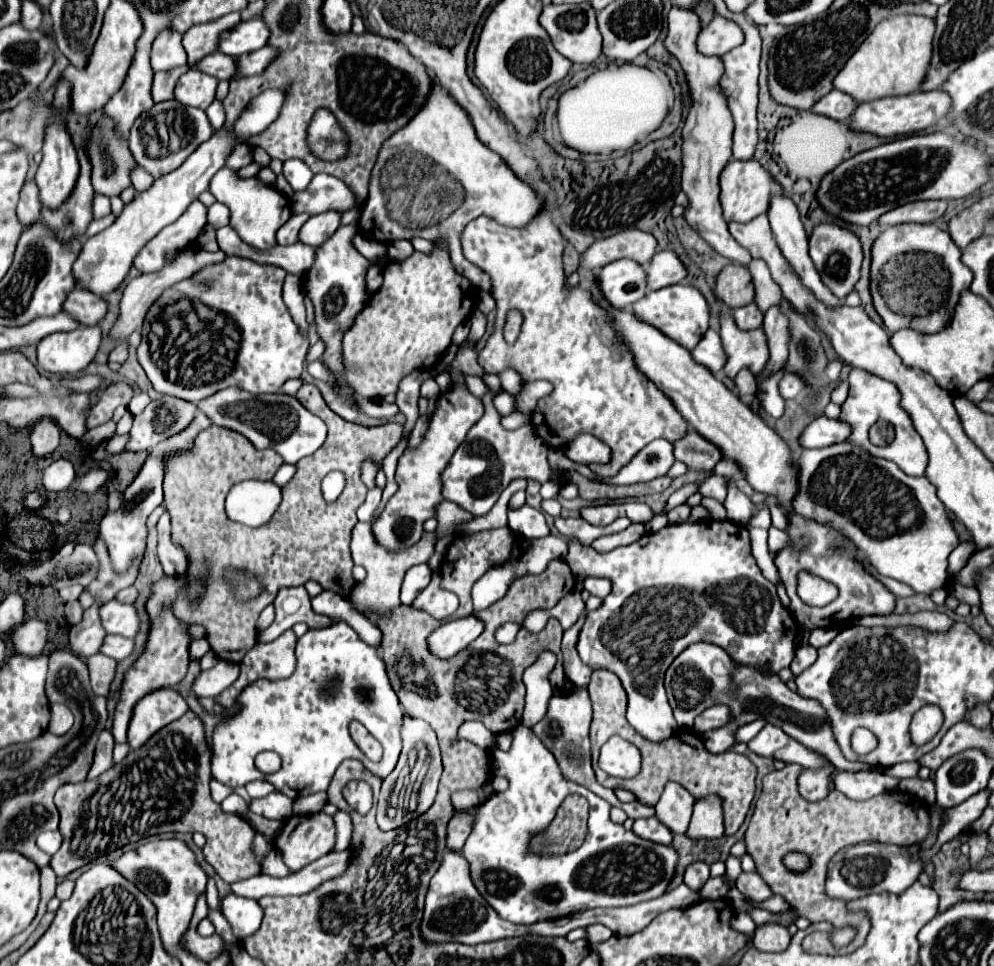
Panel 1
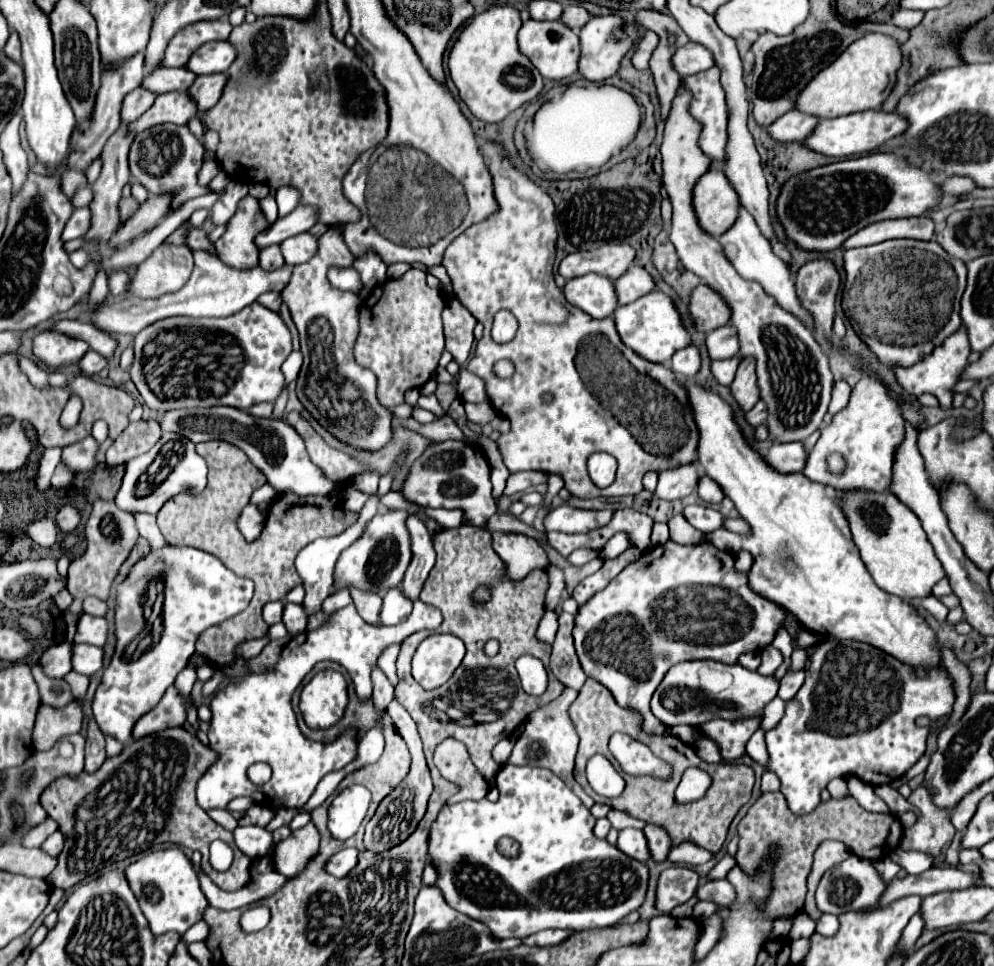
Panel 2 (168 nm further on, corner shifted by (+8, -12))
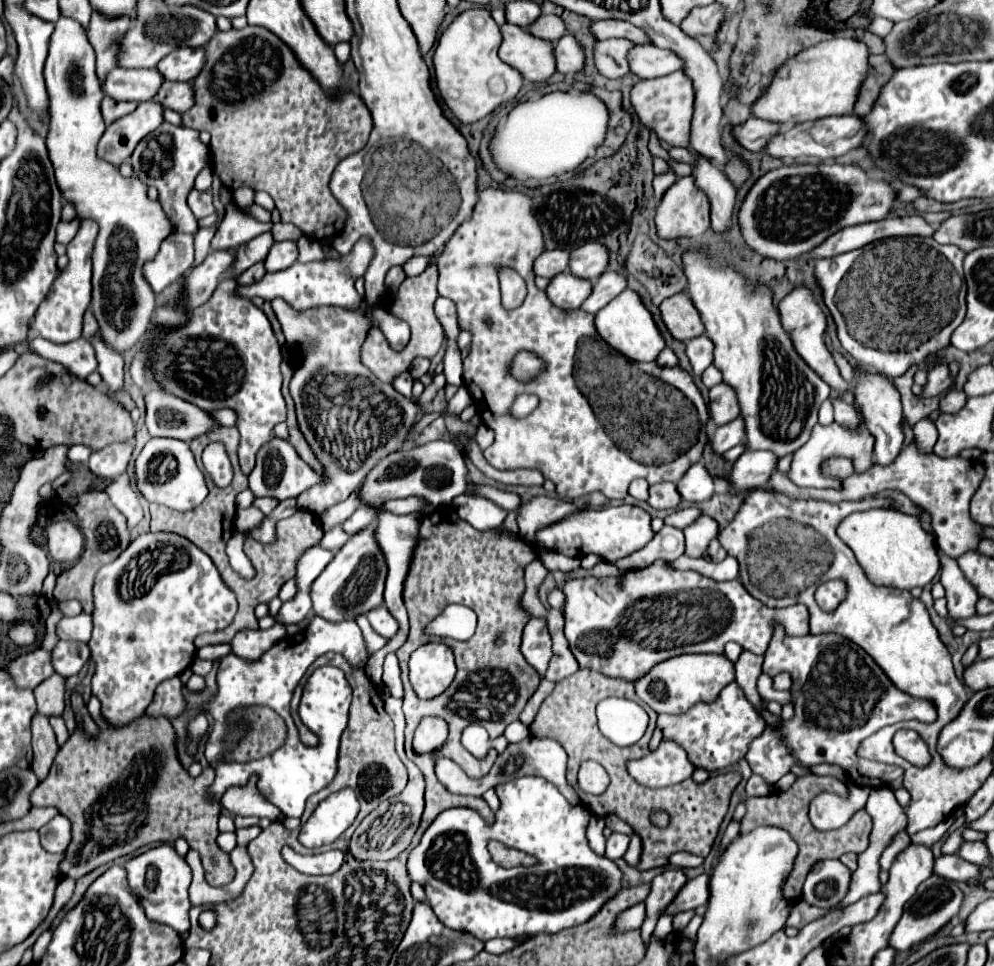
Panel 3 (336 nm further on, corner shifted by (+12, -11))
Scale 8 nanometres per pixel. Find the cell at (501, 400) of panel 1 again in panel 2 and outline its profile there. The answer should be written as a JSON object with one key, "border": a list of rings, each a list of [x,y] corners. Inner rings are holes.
{"border":[[[482,402],[482,404],[464,404],[466,408],[466,416],[470,422],[476,422],[480,426],[488,424],[494,416],[496,416],[496,410],[492,410],[492,406],[488,402]]]}

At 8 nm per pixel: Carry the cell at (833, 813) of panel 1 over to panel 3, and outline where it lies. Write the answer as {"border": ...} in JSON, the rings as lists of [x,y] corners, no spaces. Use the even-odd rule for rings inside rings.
{"border":[[[808,775],[808,777],[798,777],[798,781],[788,791],[778,791],[778,793],[766,795],[766,797],[750,797],[750,799],[746,799],[746,815],[740,821],[740,833],[750,833],[752,829],[762,827],[762,825],[774,825],[774,827],[786,829],[792,835],[792,839],[798,843],[798,849],[800,851],[798,851],[798,857],[794,861],[794,869],[792,869],[790,877],[784,883],[784,897],[790,903],[800,901],[804,877],[808,875],[808,871],[812,869],[812,865],[816,861],[822,861],[822,859],[838,859],[840,855],[844,855],[848,851],[852,851],[852,853],[858,855],[858,853],[866,851],[866,847],[870,845],[872,819],[870,819],[870,815],[864,809],[856,811],[846,825],[842,825],[840,829],[834,829],[834,831],[818,831],[810,823],[810,819],[808,819],[808,805],[810,805],[810,801],[816,795],[820,795],[824,791],[836,793],[840,797],[848,797],[848,787],[842,781],[838,781],[834,777]]]}

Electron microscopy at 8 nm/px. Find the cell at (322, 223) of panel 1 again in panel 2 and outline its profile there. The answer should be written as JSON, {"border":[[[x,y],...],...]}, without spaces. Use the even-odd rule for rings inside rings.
{"border":[[[308,232],[292,236],[280,244],[280,250],[282,250],[284,262],[288,266],[298,266],[302,262],[308,262],[308,258],[312,258],[312,254],[316,254],[316,236],[312,236]]]}

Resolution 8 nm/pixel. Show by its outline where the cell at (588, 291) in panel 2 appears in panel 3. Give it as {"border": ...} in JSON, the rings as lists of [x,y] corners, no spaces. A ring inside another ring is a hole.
{"border":[[[560,273],[550,279],[550,285],[546,287],[548,299],[560,307],[560,309],[580,309],[584,303],[584,297],[592,291],[592,283],[588,279],[572,277],[570,273]]]}

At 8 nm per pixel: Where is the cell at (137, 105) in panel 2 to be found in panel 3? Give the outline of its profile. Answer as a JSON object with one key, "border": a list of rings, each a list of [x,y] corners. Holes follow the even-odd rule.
{"border":[[[104,97],[102,101],[102,117],[104,123],[110,125],[112,121],[132,113],[138,107],[138,103],[130,103],[130,101],[112,101],[112,97]]]}

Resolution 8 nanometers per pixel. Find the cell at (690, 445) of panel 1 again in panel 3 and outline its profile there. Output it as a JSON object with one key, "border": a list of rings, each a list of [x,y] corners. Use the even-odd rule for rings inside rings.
{"border":[[[664,481],[664,483],[650,485],[648,503],[650,503],[654,509],[672,509],[672,507],[678,507],[680,499],[682,499],[682,497],[680,497],[680,493],[676,493],[676,483]]]}

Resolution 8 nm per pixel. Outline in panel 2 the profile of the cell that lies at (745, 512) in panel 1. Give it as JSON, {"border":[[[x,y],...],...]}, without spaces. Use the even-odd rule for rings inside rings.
{"border":[[[700,474],[700,480],[698,480],[698,496],[708,502],[708,504],[718,504],[722,498],[724,498],[724,492],[722,488],[712,480],[708,478],[706,474]]]}

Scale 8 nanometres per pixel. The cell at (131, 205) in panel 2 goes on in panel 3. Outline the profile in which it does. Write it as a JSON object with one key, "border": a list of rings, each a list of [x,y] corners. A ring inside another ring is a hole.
{"border":[[[60,17],[56,21],[56,29],[50,37],[50,53],[44,67],[44,79],[50,95],[50,131],[46,137],[46,147],[56,171],[56,183],[64,193],[64,199],[76,205],[76,213],[80,221],[94,219],[100,225],[100,233],[92,255],[94,261],[92,311],[100,325],[100,335],[104,337],[104,341],[112,349],[124,353],[126,349],[134,347],[150,327],[156,301],[150,285],[142,277],[142,265],[144,261],[154,259],[160,243],[172,233],[172,225],[164,215],[160,203],[148,199],[146,185],[140,179],[136,177],[124,179],[118,167],[96,157],[96,145],[104,133],[104,121],[100,117],[100,101],[104,99],[104,93],[100,93],[100,81],[94,69],[94,49],[88,41],[86,29],[78,21],[72,21],[68,17]]]}

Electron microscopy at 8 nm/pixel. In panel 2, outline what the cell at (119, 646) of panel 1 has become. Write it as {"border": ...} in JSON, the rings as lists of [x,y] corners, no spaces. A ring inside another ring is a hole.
{"border":[[[74,644],[72,646],[72,670],[84,676],[92,676],[102,668],[102,648],[92,644]]]}

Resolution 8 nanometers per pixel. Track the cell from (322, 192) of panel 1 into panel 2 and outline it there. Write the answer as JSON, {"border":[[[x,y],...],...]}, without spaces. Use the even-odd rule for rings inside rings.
{"border":[[[298,206],[294,212],[290,212],[286,218],[276,220],[268,230],[260,232],[254,242],[260,250],[274,246],[274,244],[282,244],[286,238],[308,232],[312,226],[316,224],[316,210],[312,210],[312,206]]]}

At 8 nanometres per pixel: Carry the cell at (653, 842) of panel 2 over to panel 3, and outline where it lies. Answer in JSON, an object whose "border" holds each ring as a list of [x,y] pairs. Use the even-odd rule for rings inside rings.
{"border":[[[632,835],[630,847],[628,847],[624,859],[626,859],[630,865],[638,865],[638,863],[640,863],[640,855],[642,855],[642,839],[640,839],[638,835]]]}

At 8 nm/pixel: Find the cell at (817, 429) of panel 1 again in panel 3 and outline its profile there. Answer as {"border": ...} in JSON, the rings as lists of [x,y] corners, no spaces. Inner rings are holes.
{"border":[[[744,451],[734,463],[734,469],[728,475],[728,481],[738,491],[756,489],[758,485],[764,485],[764,481],[768,481],[772,473],[778,470],[787,473],[792,459],[793,454],[788,454],[778,462],[778,457],[772,457],[772,453],[768,451]]]}

